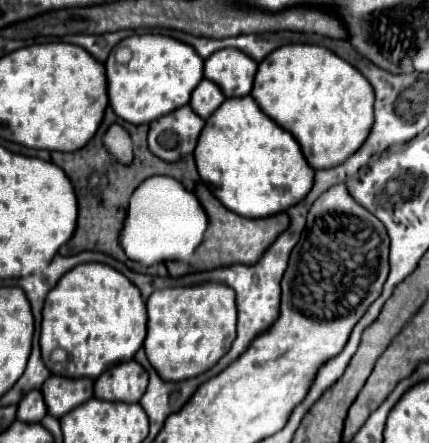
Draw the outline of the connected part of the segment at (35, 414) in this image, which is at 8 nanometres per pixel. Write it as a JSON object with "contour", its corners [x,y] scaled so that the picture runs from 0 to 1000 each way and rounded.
{"contour":[[[72,883],[63,887],[49,910],[40,914],[40,950],[58,955],[91,955],[110,937],[110,919],[100,905],[96,883]]]}

